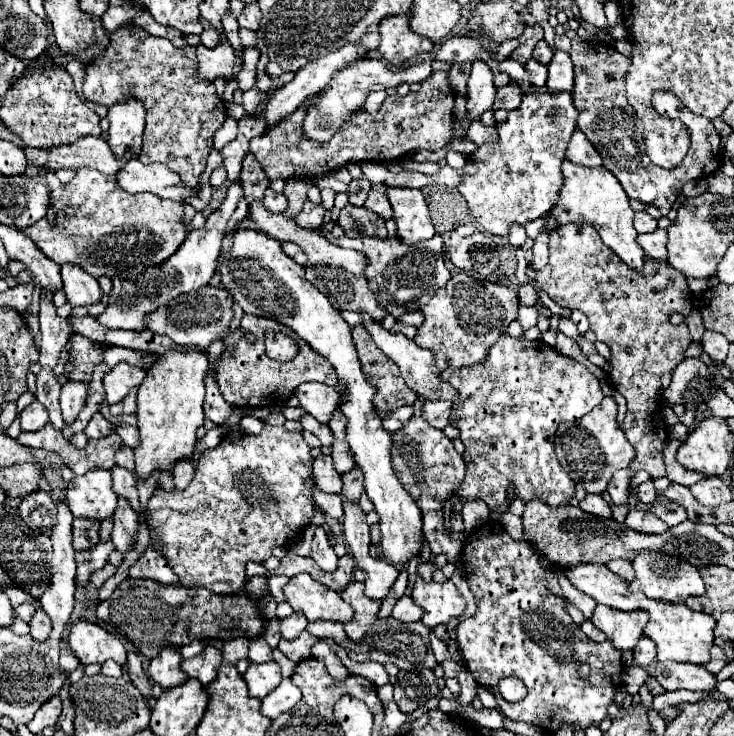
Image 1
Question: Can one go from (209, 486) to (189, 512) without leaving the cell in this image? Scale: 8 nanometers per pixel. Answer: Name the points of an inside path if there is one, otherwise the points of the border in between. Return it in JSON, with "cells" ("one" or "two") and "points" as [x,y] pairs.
{"cells":"one","points":[[204,496]]}

